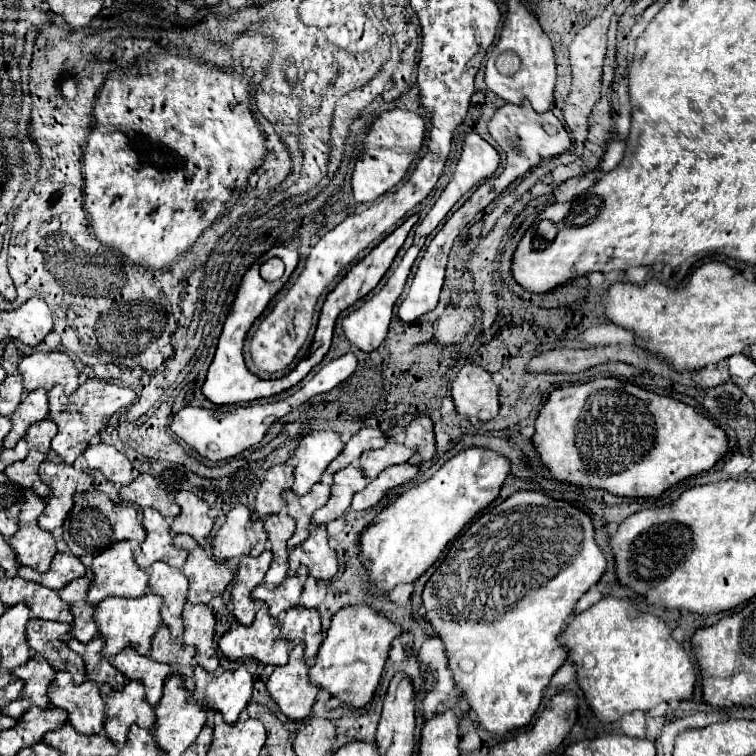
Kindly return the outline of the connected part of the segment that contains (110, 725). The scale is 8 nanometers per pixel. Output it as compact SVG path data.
M132 680L122 690L112 690L108 684L104 684L100 686L100 696L106 704L106 736L116 746L126 742L126 734L132 724L146 730L154 728L154 708L144 700L144 688L140 682Z

